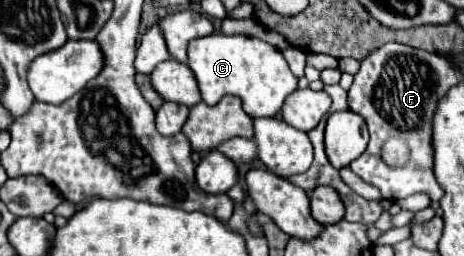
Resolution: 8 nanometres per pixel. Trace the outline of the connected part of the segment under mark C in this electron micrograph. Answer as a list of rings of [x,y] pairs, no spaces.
[[[213,32],[203,38],[195,38],[187,48],[187,66],[197,78],[203,102],[215,106],[223,96],[239,96],[243,100],[243,110],[251,118],[277,116],[285,98],[297,88],[297,78],[289,70],[281,52],[259,40],[245,34],[221,34]]]

